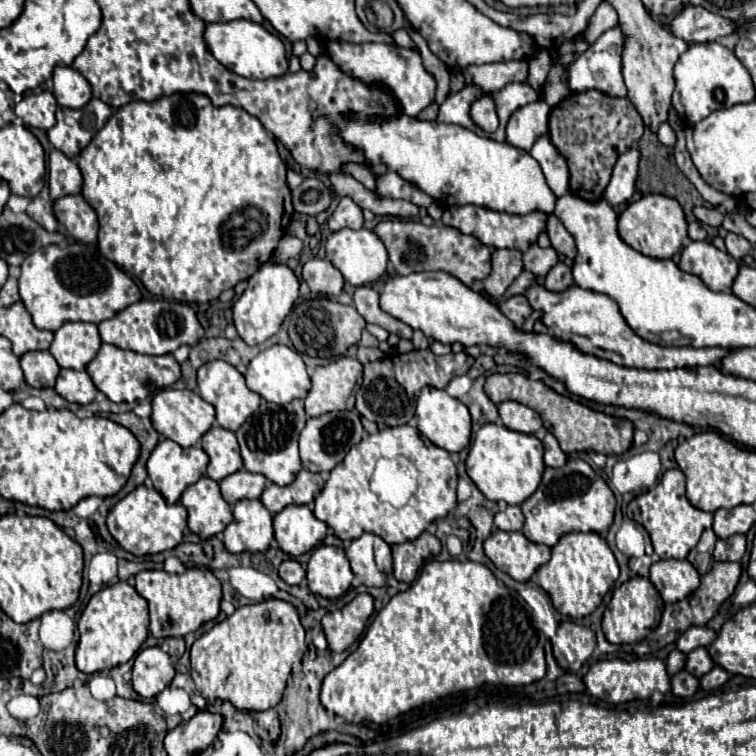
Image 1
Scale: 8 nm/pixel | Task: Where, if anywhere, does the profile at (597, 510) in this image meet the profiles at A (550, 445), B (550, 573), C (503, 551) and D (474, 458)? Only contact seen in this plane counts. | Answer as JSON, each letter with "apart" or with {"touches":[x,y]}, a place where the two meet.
{"A":{"touches":[557,467]},"B":{"touches":[577,531]},"C":{"touches":[534,541]},"D":{"touches":[536,489]}}

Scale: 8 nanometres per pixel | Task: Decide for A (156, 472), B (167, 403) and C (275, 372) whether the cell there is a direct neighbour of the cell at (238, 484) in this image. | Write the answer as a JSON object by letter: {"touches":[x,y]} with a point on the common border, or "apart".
{"A":"apart","B":"apart","C":"apart"}

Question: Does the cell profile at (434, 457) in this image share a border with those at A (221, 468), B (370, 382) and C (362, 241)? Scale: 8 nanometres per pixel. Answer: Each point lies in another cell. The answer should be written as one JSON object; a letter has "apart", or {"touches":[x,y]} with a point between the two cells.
{"A":"apart","B":{"touches":[396,426]},"C":"apart"}

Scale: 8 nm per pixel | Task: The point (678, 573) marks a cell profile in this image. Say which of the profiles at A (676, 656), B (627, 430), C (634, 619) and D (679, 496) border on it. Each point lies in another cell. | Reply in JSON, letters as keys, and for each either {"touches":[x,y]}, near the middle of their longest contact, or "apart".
{"A":"apart","B":"apart","C":{"touches":[657,590]},"D":{"touches":[673,558]}}

